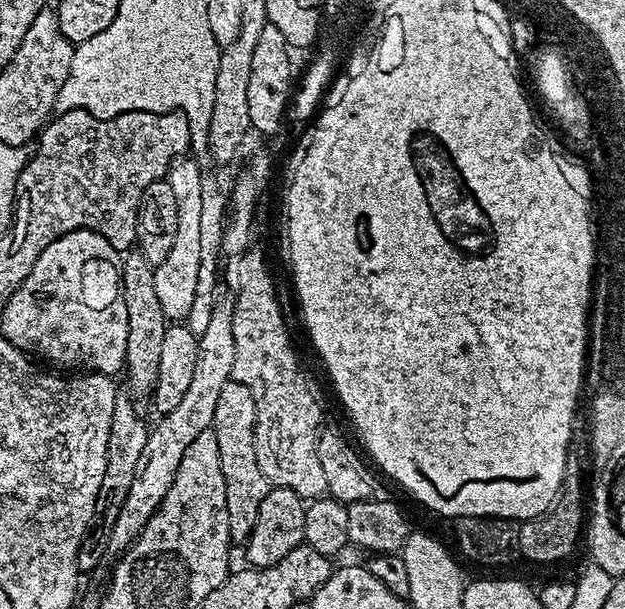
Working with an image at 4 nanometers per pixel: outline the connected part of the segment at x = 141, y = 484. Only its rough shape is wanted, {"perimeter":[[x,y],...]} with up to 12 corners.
{"perimeter":[[232,300],[211,305],[194,379],[151,425],[108,530],[123,554],[162,506],[234,370]]}

